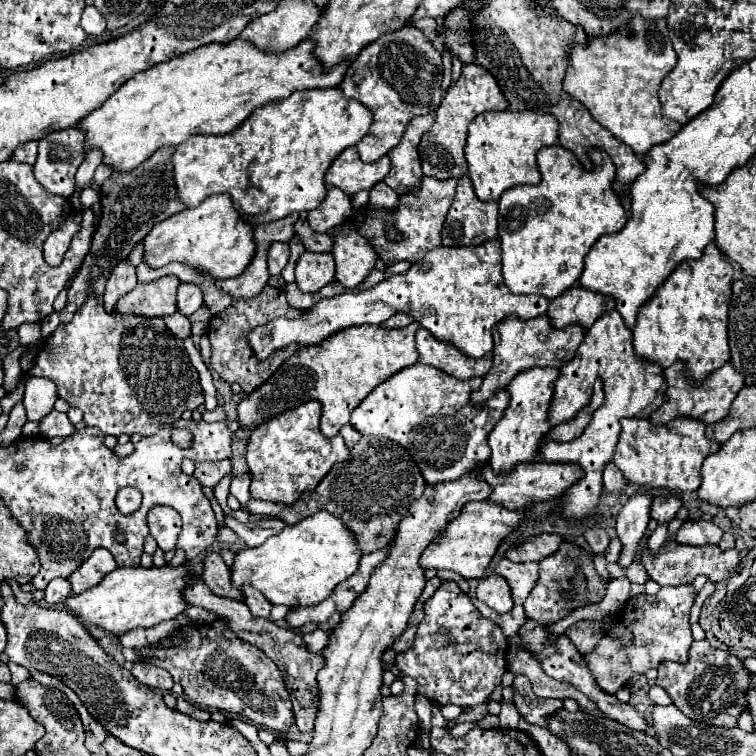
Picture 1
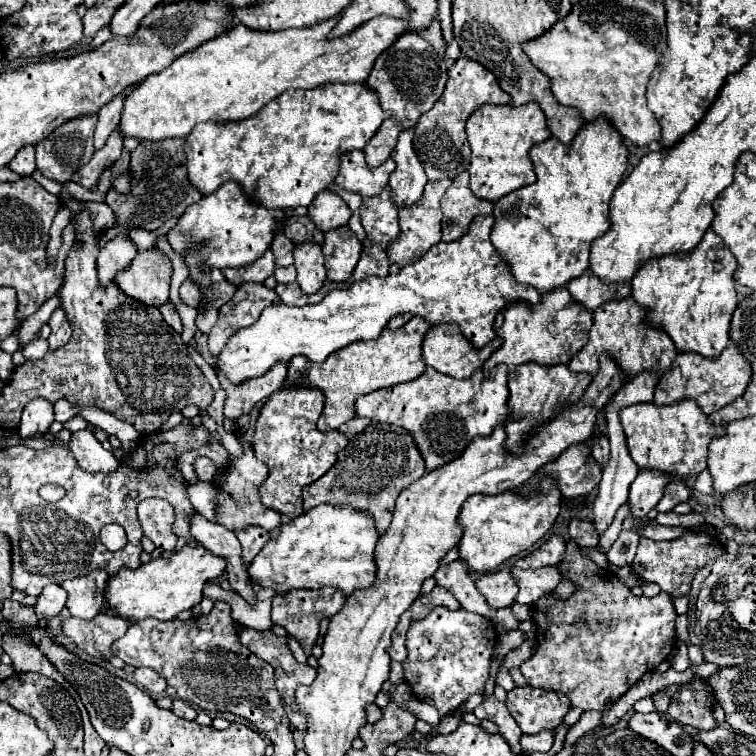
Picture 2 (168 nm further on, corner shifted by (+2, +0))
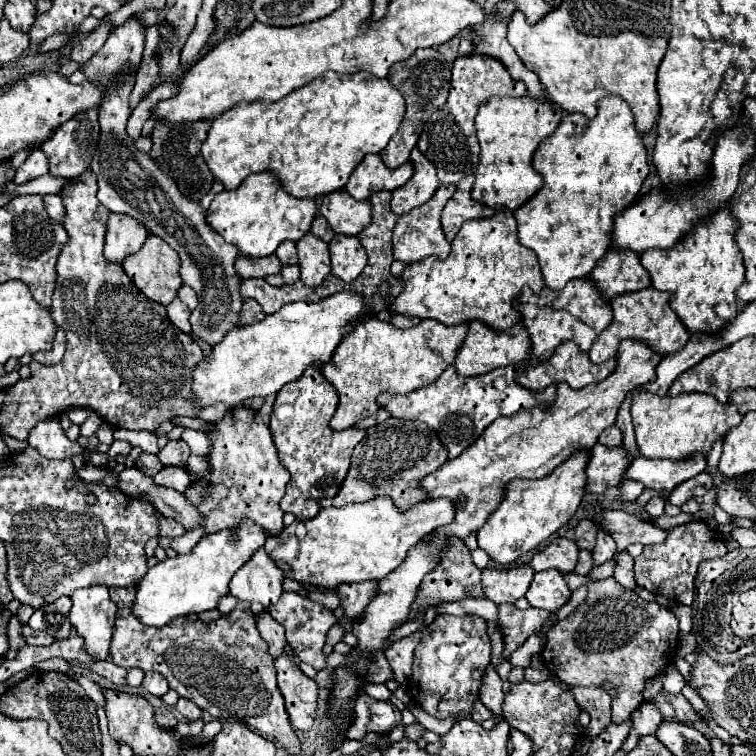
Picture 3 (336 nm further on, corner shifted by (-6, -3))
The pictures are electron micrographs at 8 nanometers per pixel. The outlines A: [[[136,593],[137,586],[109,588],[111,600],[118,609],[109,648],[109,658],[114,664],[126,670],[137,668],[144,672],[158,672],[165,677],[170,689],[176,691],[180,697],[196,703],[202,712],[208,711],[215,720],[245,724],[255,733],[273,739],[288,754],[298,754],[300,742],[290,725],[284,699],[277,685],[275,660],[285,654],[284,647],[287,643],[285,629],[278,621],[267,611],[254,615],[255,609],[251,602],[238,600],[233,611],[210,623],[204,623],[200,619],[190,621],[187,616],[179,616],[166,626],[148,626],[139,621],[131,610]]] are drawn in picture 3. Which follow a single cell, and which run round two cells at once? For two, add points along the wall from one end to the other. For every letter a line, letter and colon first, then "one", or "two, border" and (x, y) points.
A: two, border (257, 615), (256, 627), (259, 636), (266, 643), (269, 654), (275, 659)

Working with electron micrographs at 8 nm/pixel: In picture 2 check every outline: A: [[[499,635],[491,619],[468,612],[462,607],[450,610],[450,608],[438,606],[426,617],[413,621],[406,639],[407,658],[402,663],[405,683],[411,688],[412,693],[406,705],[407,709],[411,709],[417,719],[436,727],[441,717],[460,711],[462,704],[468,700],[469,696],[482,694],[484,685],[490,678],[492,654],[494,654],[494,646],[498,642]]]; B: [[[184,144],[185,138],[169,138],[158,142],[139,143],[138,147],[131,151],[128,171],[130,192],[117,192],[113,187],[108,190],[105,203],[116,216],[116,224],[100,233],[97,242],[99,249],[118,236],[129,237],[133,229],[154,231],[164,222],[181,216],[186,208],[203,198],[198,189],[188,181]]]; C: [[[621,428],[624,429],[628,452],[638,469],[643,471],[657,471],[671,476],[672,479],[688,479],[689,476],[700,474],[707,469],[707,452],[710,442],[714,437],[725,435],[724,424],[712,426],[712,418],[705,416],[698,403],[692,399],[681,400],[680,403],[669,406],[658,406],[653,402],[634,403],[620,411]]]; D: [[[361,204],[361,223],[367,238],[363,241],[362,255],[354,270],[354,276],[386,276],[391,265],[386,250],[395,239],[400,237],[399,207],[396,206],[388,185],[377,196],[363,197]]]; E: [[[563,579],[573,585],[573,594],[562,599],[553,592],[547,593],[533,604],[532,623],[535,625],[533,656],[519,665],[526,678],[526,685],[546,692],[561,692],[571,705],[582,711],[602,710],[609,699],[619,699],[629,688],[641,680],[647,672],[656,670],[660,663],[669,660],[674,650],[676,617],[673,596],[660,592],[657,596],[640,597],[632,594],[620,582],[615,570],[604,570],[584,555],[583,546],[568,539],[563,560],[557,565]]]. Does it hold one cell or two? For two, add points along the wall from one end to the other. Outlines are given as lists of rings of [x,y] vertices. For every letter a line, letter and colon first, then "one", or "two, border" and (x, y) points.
A: two, border (412, 696), (431, 704), (441, 716)
B: one
C: one
D: one
E: one

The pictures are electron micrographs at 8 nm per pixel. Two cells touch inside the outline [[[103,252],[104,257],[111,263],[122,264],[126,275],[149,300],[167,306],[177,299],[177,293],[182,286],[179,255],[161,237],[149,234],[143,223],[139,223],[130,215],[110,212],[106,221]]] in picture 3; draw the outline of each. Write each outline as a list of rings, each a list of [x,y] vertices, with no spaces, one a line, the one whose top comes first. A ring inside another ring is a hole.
[[[110,212],[106,221],[104,257],[111,263],[121,263],[127,255],[141,250],[149,231],[130,215]]]
[[[148,234],[141,250],[125,257],[122,268],[149,300],[167,306],[177,299],[177,293],[182,286],[182,278],[179,275],[180,263],[178,253],[166,241],[156,235]]]

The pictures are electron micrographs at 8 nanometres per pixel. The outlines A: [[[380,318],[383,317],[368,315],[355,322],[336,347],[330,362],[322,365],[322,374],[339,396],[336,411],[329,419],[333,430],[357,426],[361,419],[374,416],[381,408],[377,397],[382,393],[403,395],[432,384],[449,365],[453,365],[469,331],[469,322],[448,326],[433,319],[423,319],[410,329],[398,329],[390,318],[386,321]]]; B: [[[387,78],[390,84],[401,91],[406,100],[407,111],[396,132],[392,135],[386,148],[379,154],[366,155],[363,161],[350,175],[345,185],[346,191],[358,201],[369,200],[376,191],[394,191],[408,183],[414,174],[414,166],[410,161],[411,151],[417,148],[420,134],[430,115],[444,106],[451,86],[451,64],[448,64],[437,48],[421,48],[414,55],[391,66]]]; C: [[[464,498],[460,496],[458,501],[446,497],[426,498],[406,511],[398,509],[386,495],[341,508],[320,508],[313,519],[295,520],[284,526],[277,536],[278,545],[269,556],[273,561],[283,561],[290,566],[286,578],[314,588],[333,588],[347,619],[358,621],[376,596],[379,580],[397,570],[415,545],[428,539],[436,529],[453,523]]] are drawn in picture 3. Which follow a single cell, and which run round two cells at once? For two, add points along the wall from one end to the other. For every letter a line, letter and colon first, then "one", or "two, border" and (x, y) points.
A: one
B: two, border (379, 154), (381, 160), (390, 168), (395, 168), (407, 160), (409, 161)
C: two, border (378, 580), (368, 579), (364, 581), (342, 582), (333, 588)

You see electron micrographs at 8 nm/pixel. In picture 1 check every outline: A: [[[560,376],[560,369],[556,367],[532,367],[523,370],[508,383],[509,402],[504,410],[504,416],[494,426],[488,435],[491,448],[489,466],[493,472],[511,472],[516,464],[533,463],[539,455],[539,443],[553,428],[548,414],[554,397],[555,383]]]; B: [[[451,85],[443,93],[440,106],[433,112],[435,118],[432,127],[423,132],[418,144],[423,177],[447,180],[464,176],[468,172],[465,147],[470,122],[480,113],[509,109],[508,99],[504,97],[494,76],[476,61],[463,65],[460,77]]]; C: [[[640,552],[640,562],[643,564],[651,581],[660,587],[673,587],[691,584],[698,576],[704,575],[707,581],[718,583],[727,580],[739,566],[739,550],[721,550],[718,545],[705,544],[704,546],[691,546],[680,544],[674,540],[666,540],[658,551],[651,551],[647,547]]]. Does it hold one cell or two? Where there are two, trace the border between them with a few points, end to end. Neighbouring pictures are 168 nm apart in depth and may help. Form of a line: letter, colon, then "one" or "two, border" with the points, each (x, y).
A: one
B: one
C: one

